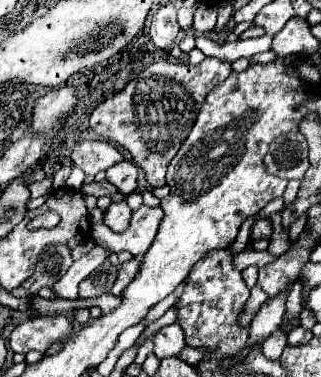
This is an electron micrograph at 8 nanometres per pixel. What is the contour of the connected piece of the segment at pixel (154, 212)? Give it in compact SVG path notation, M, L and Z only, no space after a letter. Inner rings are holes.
M141 206L139 210L133 212L131 226L125 232L115 234L109 228L105 228L103 222L97 222L93 224L93 238L101 240L101 244L109 244L113 252L129 250L133 256L139 256L139 254L145 254L153 244L161 220L163 220L161 206L153 206L153 208Z

